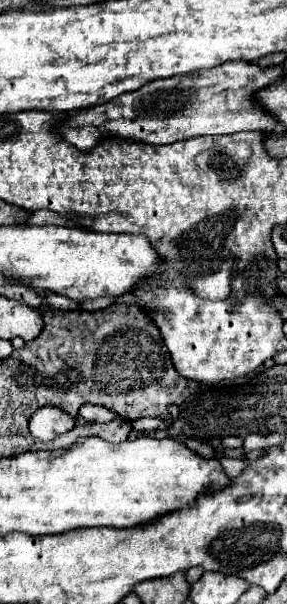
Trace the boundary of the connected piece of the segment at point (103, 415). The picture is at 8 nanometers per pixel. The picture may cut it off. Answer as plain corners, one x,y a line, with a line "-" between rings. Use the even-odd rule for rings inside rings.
81,405
79,415
87,421
87,423
109,423
117,417
117,413
113,413
111,409
99,407
99,405

